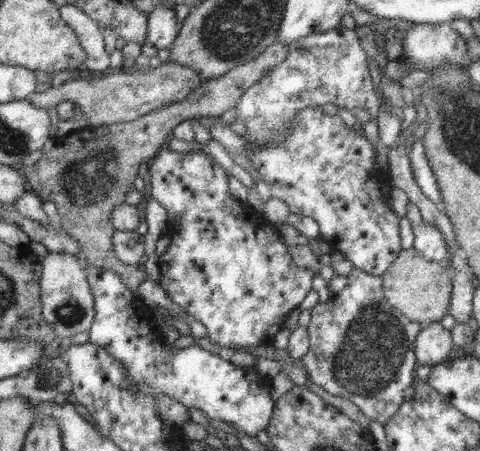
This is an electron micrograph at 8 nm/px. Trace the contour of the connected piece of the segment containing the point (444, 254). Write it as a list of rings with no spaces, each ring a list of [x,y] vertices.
[[[412,202],[408,204],[404,222],[412,227],[413,247],[420,251],[424,258],[440,262],[444,268],[449,268],[452,255],[448,251],[448,241],[434,223],[427,223],[422,219],[420,209]]]

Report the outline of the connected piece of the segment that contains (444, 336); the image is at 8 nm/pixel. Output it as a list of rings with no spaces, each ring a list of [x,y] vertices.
[[[433,322],[417,334],[414,352],[419,364],[437,366],[447,360],[450,350],[455,347],[450,330]]]

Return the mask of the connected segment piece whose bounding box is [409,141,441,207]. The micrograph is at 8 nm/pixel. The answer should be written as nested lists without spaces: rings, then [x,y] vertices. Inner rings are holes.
[[[415,142],[409,158],[411,161],[410,165],[412,165],[412,173],[414,173],[414,178],[422,189],[422,193],[434,204],[441,207],[440,187],[438,187],[436,175],[434,175],[432,167],[428,163],[428,158],[426,158],[426,148],[423,146],[423,142]]]

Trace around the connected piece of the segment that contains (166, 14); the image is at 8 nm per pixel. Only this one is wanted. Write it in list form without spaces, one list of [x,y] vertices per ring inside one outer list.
[[[159,7],[147,16],[146,42],[156,49],[170,50],[178,37],[178,20],[175,10]]]

